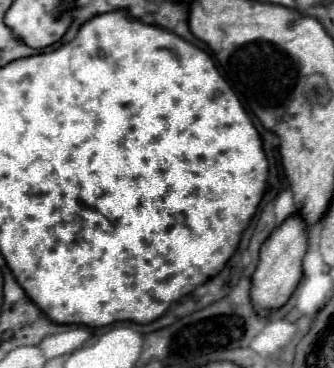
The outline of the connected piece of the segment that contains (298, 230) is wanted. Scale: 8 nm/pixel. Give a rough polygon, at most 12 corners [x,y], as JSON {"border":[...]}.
{"border":[[296,214],[260,248],[250,302],[268,316],[302,278],[308,230]]}

